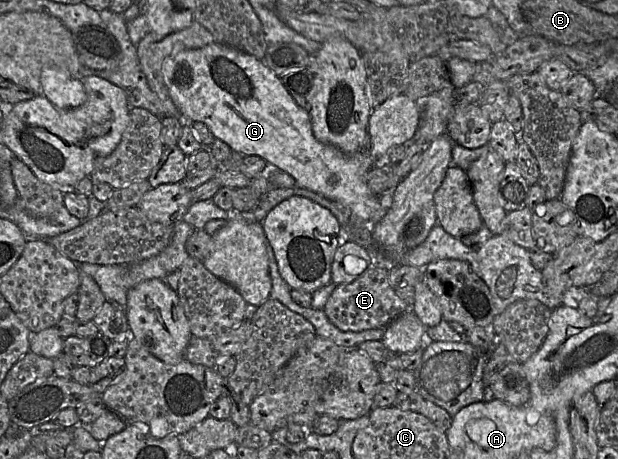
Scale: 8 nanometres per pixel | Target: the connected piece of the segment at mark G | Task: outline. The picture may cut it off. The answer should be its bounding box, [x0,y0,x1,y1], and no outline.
[162,42,419,224]

